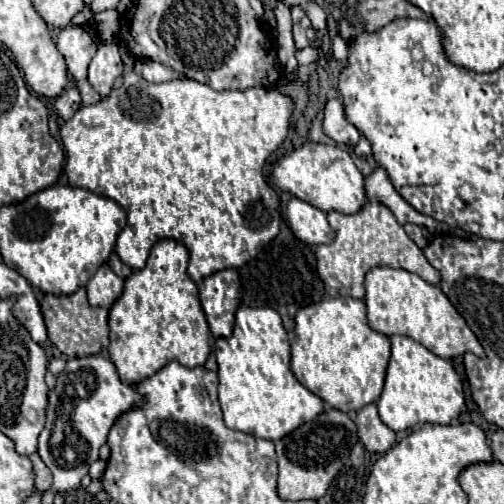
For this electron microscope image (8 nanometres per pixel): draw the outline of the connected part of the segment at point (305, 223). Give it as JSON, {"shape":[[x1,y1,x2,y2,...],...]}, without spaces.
{"shape":[[292,198,288,202,286,218,288,218,288,224,290,224,294,236,310,246,330,244,336,236,328,224,326,212,314,208,312,204,308,204,300,198]]}

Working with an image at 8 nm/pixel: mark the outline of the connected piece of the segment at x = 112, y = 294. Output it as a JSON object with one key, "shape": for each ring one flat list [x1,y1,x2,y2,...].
{"shape":[[102,264,86,284,90,306,110,308,118,300,122,290,124,290,124,280,116,276,108,264]]}

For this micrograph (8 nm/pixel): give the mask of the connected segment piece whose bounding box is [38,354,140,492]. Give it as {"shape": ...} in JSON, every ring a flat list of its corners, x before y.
{"shape":[[98,354,98,356,72,358,66,362,66,368,56,376,54,390,48,392,46,424,44,424,44,430,38,438,38,454,40,454,42,462,54,474,54,484,52,484,54,492,70,492,70,490,76,490,80,486,80,480,88,474,90,464,98,460,100,446,106,444,106,438,108,438,108,432,110,432,114,420,122,412,130,410,136,404,140,404,138,392,134,392,128,384,122,384,110,358]]}

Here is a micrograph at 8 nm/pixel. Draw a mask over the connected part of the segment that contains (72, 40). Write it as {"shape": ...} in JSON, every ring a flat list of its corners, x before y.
{"shape":[[91,25,62,28,56,36,56,46,66,58,68,72,74,76,74,80,87,78,88,64,101,44]]}

